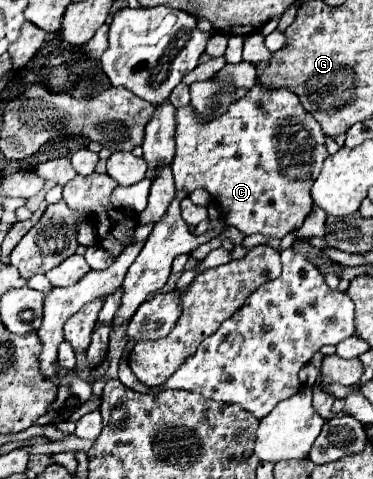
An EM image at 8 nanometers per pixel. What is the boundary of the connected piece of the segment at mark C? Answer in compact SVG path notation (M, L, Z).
M256 84L220 118L200 122L194 110L186 106L176 110L176 120L176 156L172 160L176 190L186 190L188 194L196 188L208 190L220 206L222 220L238 228L244 236L260 232L266 236L284 238L288 232L302 226L306 216L312 212L314 200L310 196L310 188L328 158L328 150L320 124L310 112L304 110L294 92Z

